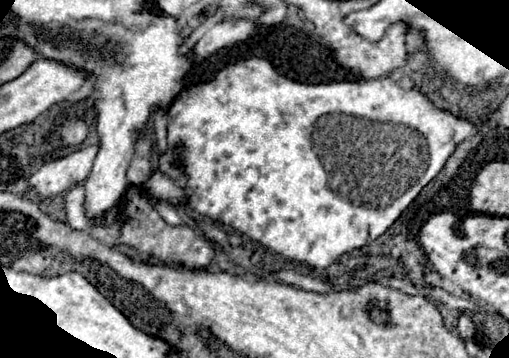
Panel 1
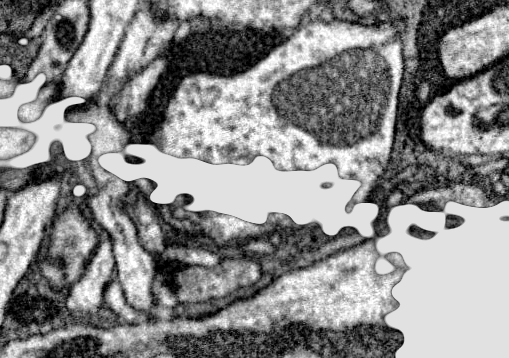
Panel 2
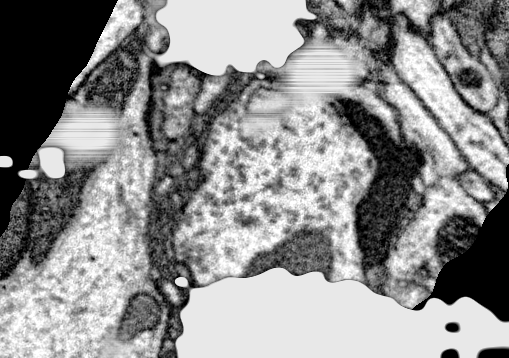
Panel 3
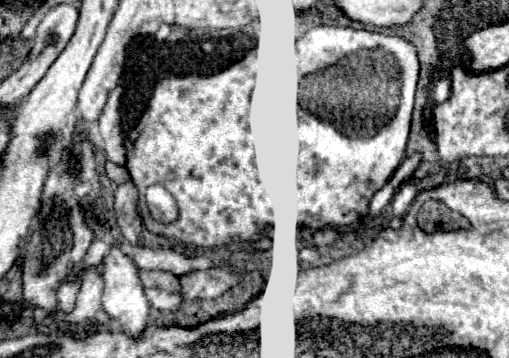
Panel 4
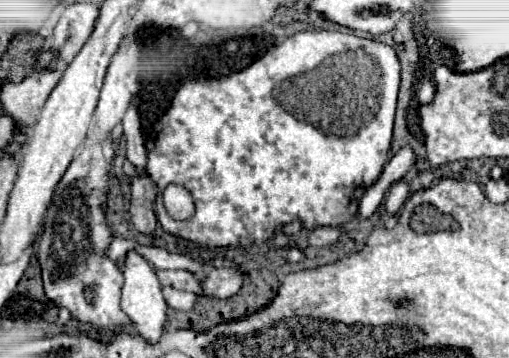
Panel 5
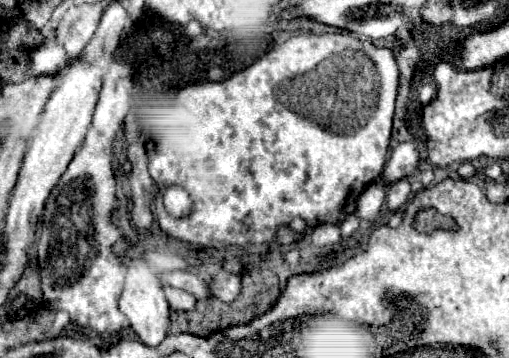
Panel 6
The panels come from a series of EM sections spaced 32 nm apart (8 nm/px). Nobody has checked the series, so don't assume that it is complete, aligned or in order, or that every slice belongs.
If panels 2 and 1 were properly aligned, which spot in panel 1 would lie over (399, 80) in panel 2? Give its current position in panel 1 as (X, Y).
(430, 177)

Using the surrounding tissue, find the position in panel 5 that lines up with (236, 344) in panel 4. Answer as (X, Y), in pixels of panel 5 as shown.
(247, 343)

